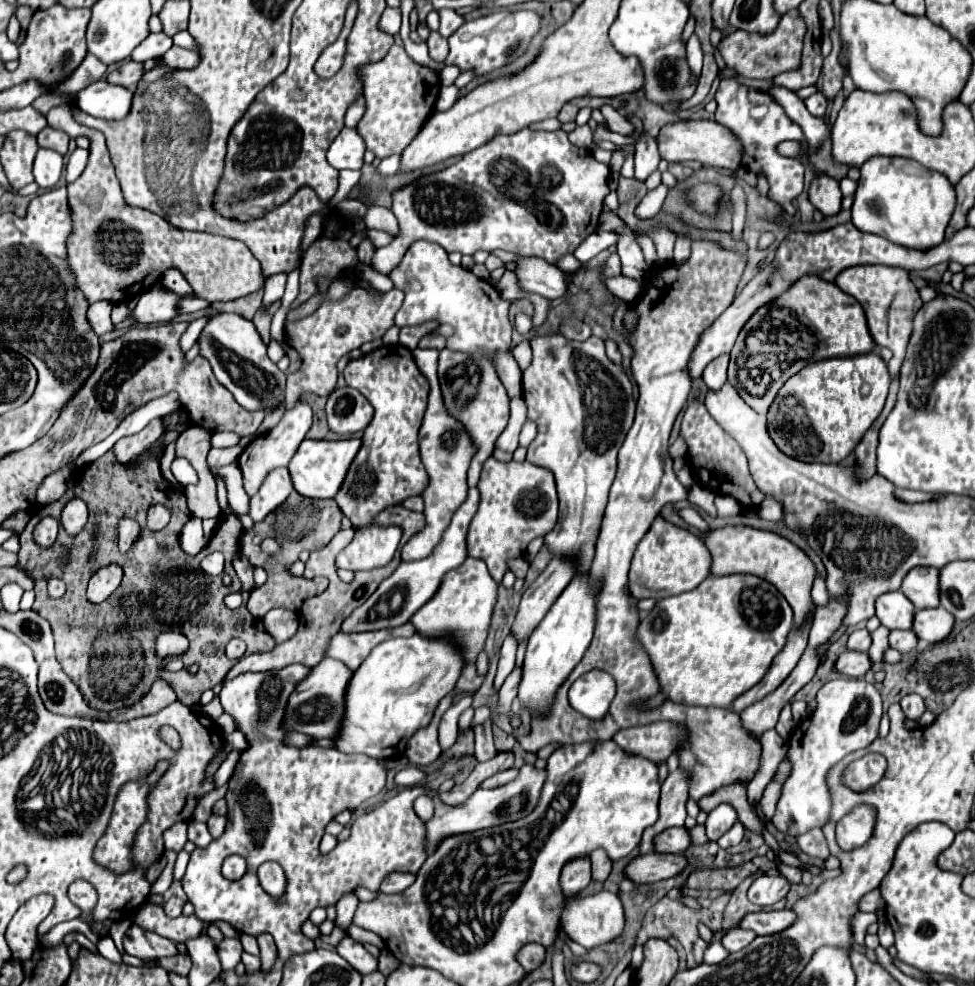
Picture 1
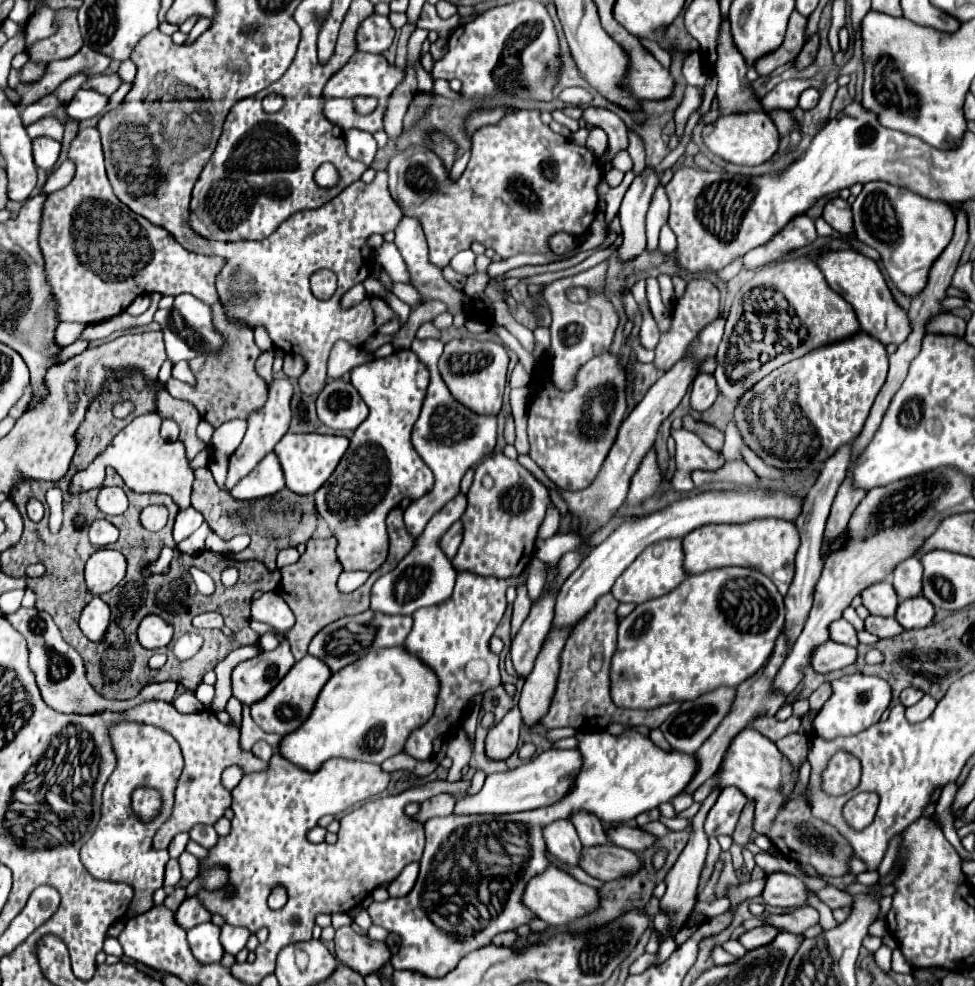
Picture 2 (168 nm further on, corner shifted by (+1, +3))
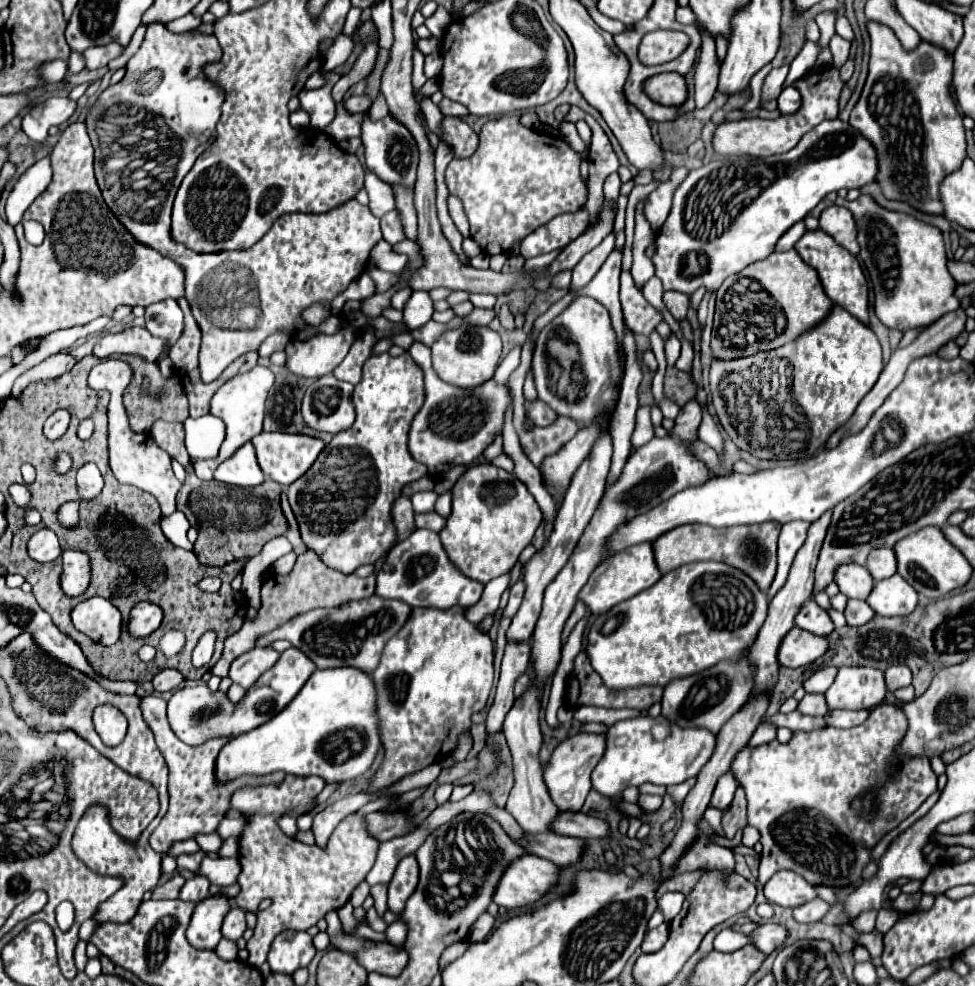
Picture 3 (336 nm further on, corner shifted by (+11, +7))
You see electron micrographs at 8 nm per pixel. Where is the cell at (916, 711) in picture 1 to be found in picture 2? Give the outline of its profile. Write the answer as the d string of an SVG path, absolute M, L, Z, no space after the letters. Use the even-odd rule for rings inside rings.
M908 686L908 688L904 688L904 690L900 692L900 702L902 702L904 706L912 706L912 704L916 704L922 696L924 696L924 692L920 692L920 688Z

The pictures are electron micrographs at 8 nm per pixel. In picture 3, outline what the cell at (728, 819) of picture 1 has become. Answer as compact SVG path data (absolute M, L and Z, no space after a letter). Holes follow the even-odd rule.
M726 772L718 784L716 784L716 790L712 794L712 800L710 800L710 806L718 808L718 810L726 810L734 798L734 792L736 792L738 784L734 780L734 776L730 776L730 772Z

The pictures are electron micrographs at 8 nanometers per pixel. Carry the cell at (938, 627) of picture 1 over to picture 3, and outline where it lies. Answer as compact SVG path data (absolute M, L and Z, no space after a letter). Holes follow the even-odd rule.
M894 574L890 580L876 582L868 604L878 616L908 616L918 604L918 594L902 576Z

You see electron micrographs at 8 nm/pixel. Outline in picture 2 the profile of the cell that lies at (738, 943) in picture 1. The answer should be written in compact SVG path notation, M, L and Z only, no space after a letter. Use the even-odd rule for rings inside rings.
M762 926L762 928L754 928L754 930L748 930L746 934L742 934L740 942L748 950L754 950L754 948L760 948L760 946L772 942L776 936L778 936L778 930L774 930L772 926Z

